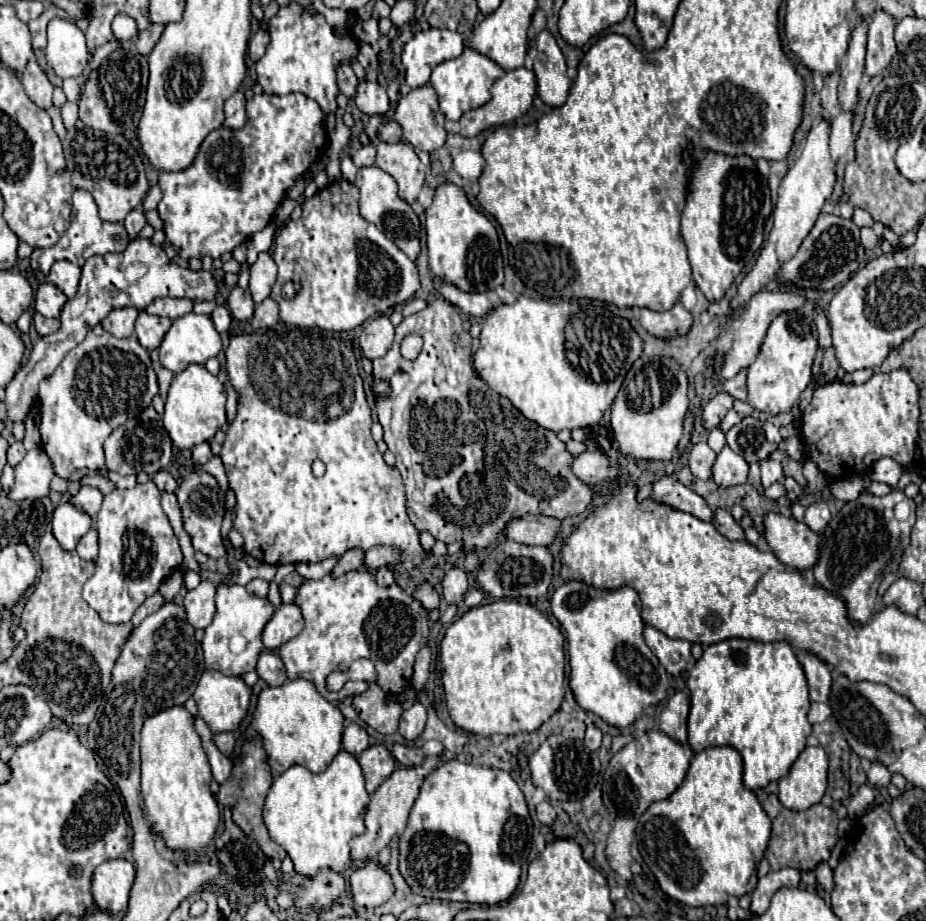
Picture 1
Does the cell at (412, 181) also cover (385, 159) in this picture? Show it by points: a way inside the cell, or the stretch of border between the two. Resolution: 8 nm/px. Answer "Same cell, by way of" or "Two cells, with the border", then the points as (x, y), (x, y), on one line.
Same cell, by way of (405, 159)

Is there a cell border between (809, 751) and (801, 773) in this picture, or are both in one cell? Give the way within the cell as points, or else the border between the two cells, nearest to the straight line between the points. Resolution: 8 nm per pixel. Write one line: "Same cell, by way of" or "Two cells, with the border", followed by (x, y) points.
Same cell, by way of (805, 766)

